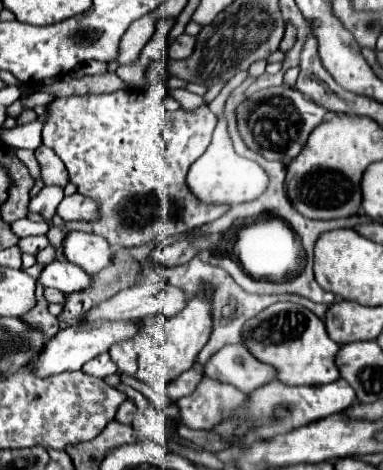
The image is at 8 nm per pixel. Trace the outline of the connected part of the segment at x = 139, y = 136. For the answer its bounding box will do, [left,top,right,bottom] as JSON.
[43,82,229,247]

